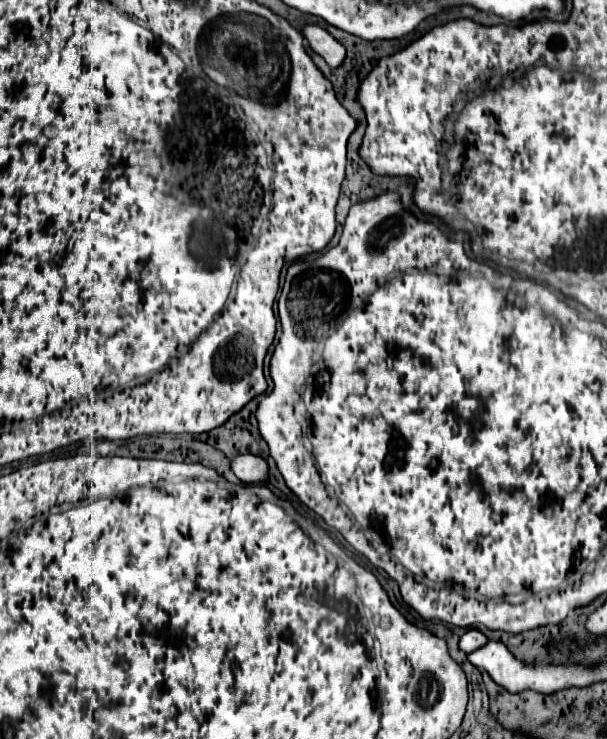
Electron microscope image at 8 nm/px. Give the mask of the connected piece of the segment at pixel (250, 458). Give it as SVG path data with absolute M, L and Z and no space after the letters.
M236 455L230 459L230 467L242 483L264 481L266 473L268 473L266 461L262 457L256 457L256 455Z

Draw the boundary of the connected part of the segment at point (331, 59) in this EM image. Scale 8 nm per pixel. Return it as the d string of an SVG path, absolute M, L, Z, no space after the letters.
M306 25L304 27L304 37L308 39L308 45L314 53L324 57L324 61L330 65L330 69L338 69L344 63L346 51L342 43L338 43L326 29L318 25Z

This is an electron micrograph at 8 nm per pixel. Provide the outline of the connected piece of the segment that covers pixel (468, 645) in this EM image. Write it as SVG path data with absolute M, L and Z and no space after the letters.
M470 629L470 631L466 631L466 633L460 637L460 649L462 649L464 653L472 653L474 649L482 647L486 641L488 641L488 639L486 639L484 633L480 633L480 631L476 631L476 629Z

